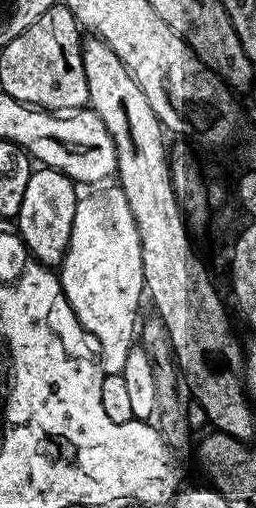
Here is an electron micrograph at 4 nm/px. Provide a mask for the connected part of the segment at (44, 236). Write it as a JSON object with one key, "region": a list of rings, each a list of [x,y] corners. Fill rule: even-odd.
{"region":[[[49,168],[35,169],[28,180],[28,188],[24,188],[24,204],[20,204],[16,229],[27,251],[43,266],[58,268],[65,258],[80,197],[79,191],[74,190],[77,190],[76,184],[70,177]]]}

